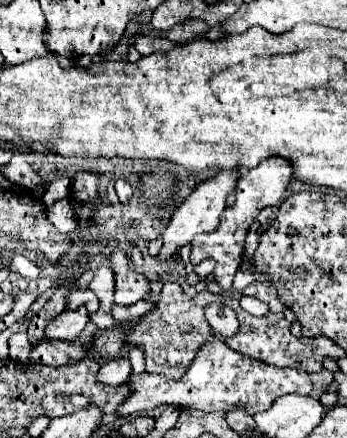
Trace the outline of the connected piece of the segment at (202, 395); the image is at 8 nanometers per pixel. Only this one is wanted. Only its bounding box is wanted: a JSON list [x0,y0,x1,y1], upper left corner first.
[118,304,312,416]

